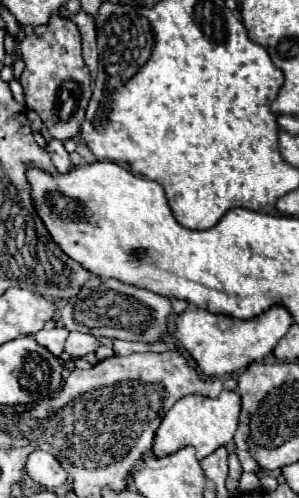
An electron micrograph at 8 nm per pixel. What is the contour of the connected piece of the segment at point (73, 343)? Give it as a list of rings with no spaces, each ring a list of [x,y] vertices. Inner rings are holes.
[[[71,332],[65,342],[65,352],[69,352],[71,356],[85,356],[89,352],[95,352],[97,348],[99,348],[99,340],[95,336],[81,332]]]

